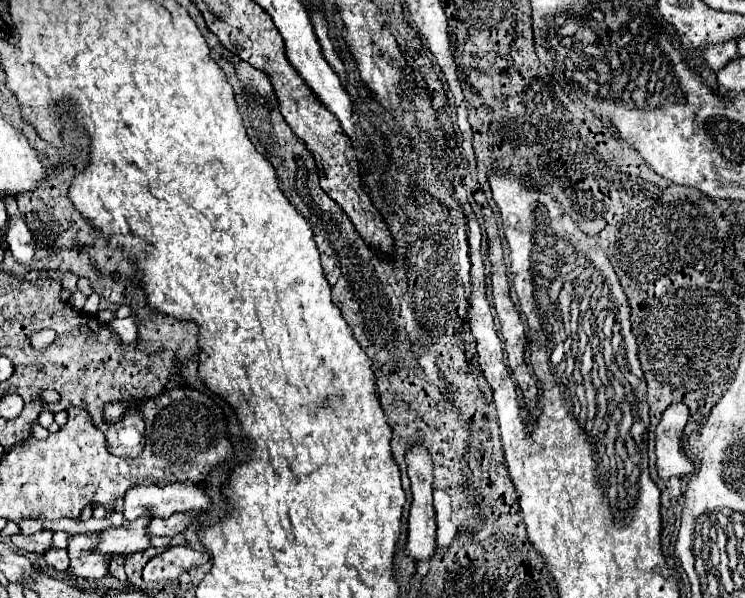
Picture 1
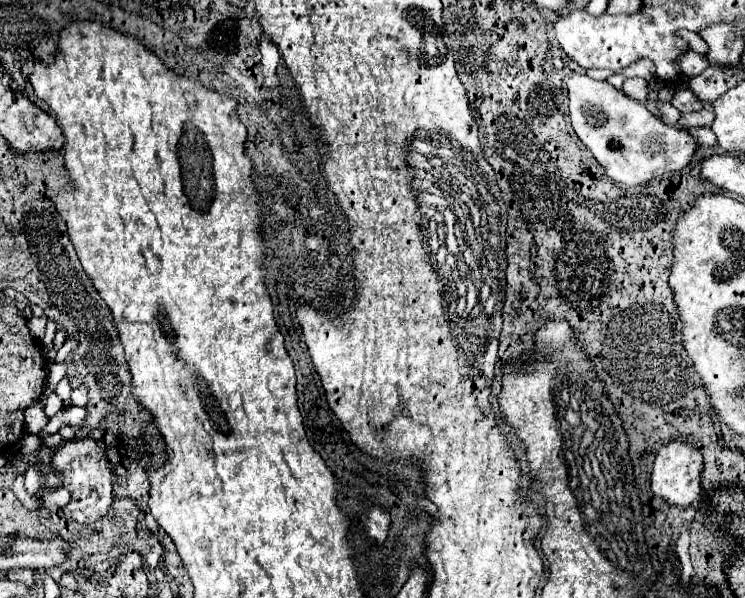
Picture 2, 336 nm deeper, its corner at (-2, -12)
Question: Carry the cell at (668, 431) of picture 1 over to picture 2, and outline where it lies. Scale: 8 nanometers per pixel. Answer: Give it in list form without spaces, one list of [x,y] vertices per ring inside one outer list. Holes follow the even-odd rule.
[[[669,442],[657,452],[651,472],[651,490],[655,496],[667,500],[675,506],[689,506],[701,494],[701,470],[703,456],[701,452],[687,442]]]

